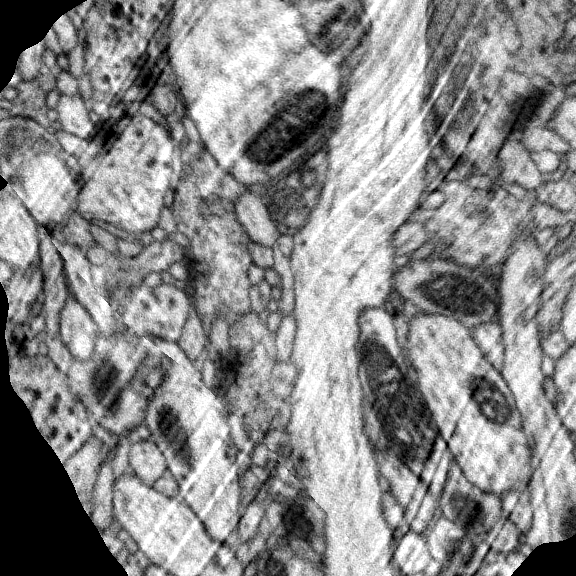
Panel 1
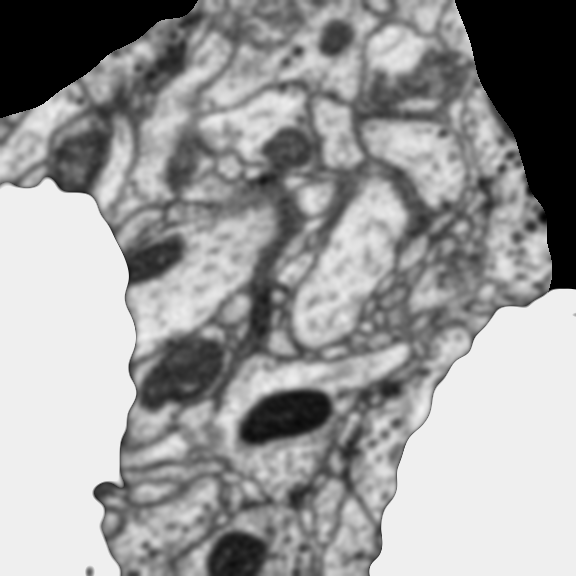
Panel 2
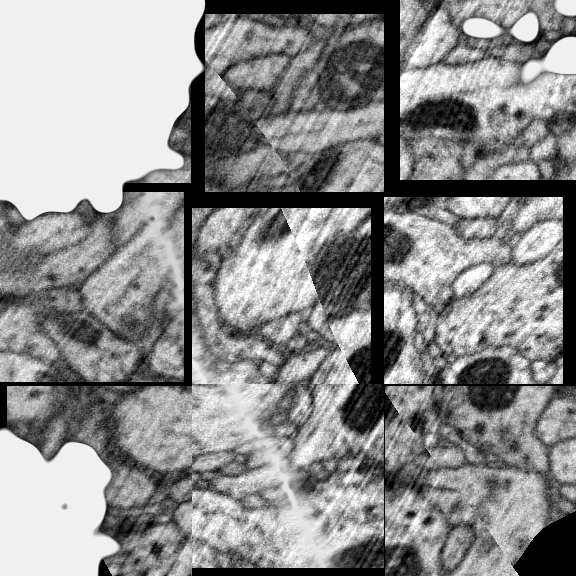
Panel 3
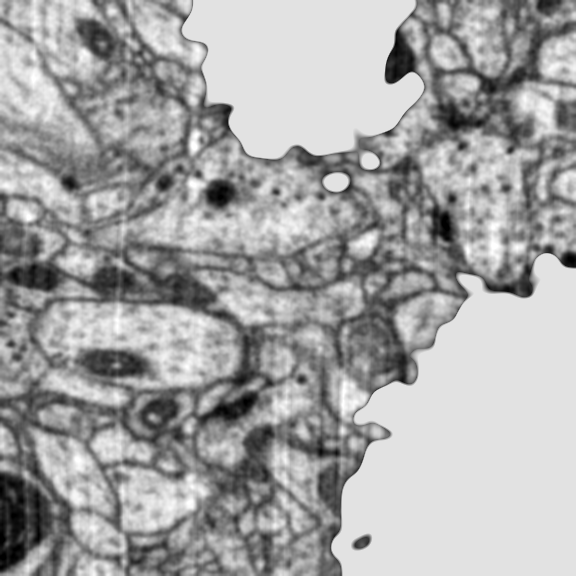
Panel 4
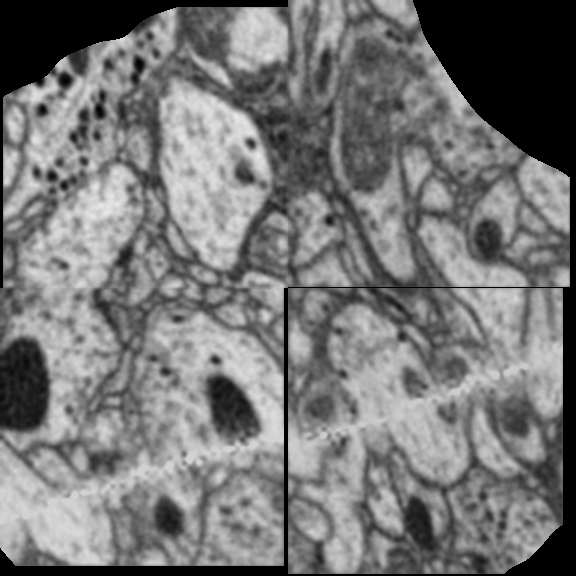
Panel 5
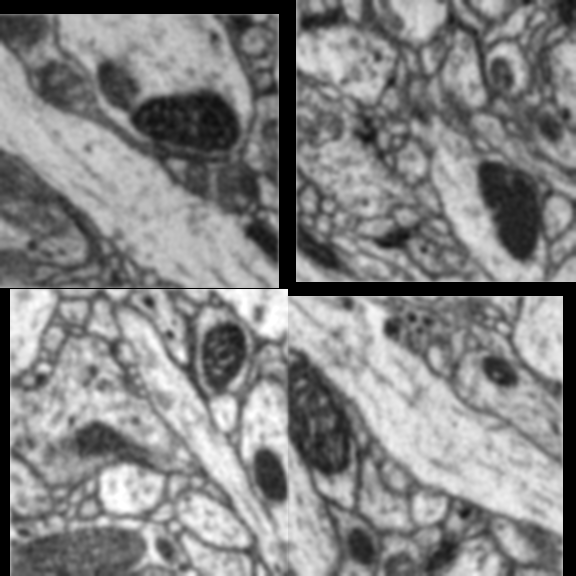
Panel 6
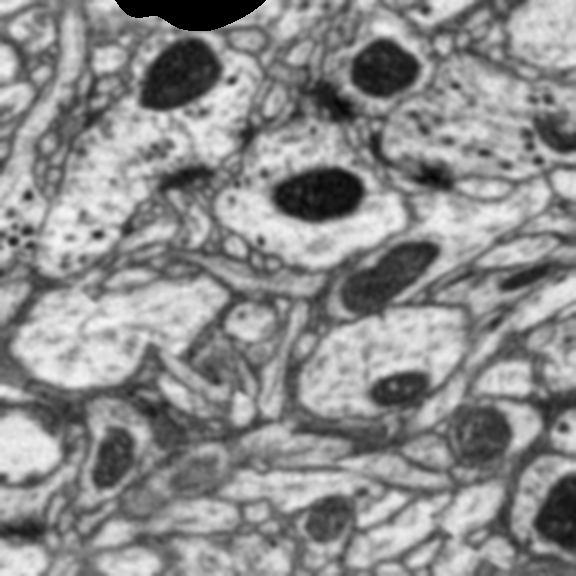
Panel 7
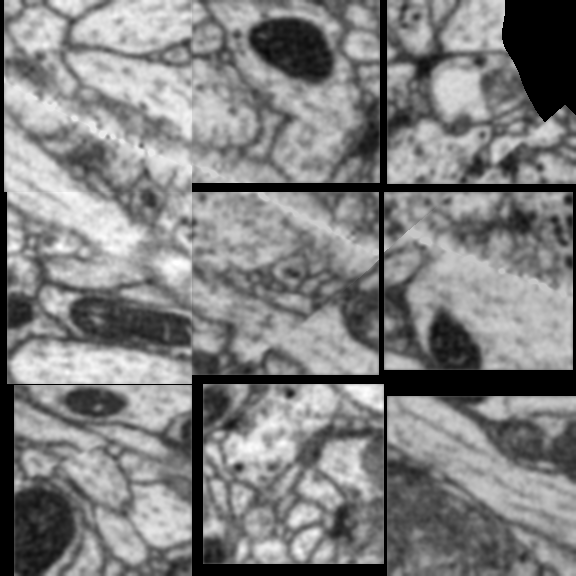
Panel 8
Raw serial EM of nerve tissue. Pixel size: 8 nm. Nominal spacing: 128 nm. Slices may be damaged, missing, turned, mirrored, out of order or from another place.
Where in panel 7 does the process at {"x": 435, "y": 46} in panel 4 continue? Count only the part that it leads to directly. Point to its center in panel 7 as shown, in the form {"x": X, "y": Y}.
{"x": 103, "y": 61}

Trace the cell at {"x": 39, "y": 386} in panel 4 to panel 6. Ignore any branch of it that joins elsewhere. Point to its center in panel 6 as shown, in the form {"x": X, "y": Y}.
{"x": 224, "y": 408}

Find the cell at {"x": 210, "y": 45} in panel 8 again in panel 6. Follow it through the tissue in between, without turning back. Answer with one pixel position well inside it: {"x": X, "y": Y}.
{"x": 557, "y": 213}

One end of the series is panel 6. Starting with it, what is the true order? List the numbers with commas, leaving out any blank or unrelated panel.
6, 1, 8, 4, 5, 7, 3, 2

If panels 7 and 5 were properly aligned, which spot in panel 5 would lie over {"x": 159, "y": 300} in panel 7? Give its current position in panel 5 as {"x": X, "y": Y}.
{"x": 201, "y": 236}

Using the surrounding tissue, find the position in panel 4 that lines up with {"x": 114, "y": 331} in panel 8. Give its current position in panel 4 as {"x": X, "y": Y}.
{"x": 124, "y": 292}

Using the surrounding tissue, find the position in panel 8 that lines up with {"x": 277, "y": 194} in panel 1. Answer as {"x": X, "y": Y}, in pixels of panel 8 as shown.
{"x": 394, "y": 301}

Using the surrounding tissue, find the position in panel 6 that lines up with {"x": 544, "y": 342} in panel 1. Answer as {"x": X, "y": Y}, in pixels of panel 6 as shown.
{"x": 186, "y": 458}

